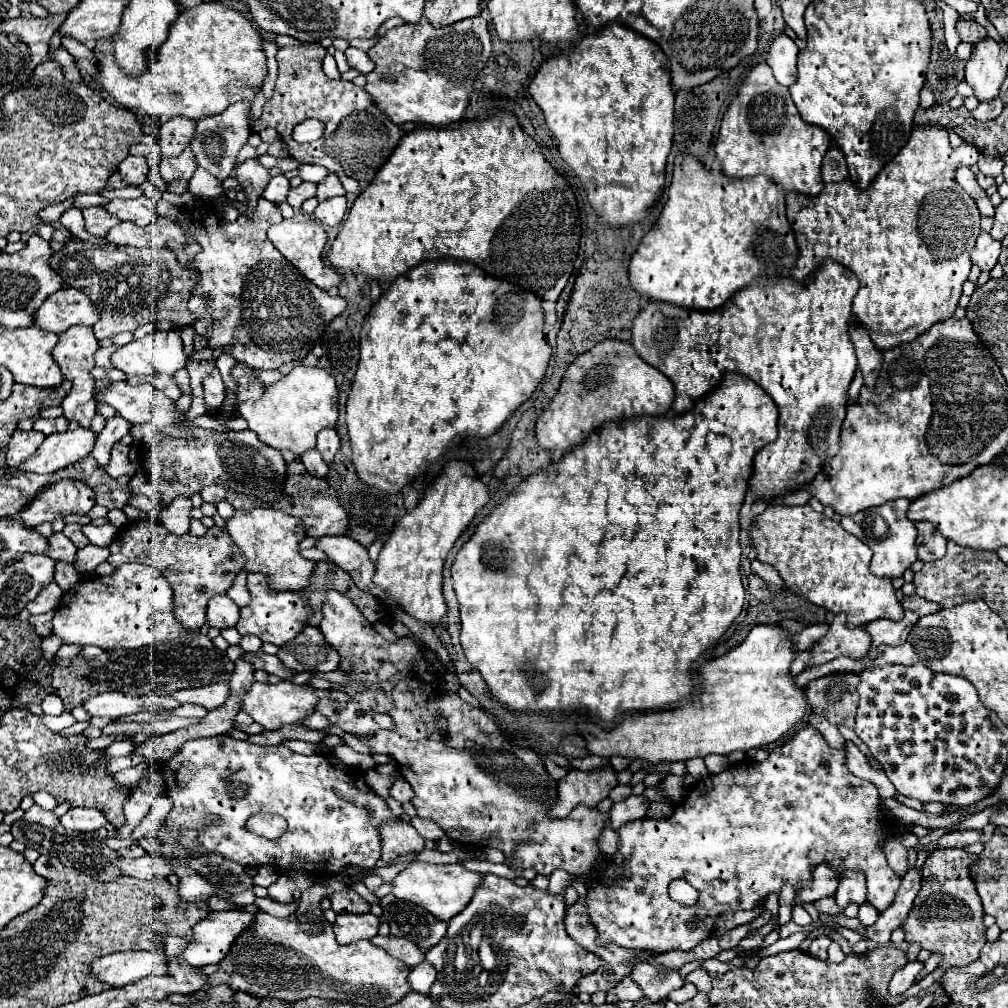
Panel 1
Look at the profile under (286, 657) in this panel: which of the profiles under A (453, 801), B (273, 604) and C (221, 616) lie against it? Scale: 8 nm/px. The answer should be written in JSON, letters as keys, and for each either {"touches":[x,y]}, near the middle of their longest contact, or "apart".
{"A":{"touches":[333,649]},"B":{"touches":[295,636]},"C":"apart"}

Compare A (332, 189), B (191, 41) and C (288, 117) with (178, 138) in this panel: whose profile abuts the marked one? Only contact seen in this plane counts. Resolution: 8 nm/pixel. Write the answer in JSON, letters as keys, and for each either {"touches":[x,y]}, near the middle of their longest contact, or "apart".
{"A":"apart","B":{"touches":[179,116]},"C":"apart"}

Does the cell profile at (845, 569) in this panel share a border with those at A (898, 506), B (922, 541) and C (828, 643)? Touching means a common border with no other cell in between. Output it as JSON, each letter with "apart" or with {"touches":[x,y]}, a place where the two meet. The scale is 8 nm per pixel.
{"A":{"touches":[869,547]},"B":"apart","C":{"touches":[845,621]}}

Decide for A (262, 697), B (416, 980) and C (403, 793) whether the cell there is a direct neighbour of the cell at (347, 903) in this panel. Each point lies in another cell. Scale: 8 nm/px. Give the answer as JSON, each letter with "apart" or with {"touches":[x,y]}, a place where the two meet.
{"A":"apart","B":"apart","C":"apart"}

